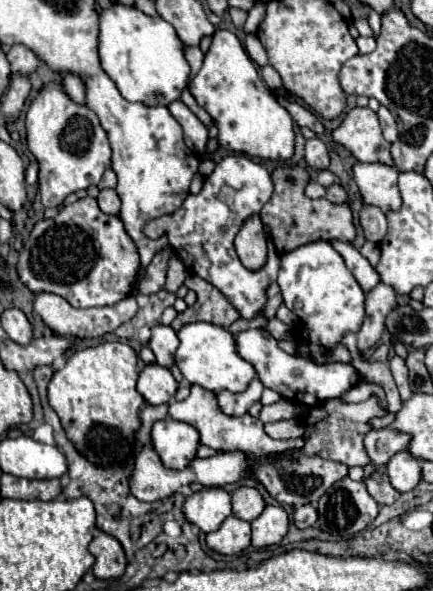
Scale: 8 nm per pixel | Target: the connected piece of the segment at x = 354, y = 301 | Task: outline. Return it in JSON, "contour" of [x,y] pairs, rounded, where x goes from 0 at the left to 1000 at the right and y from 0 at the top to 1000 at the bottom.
{"contour":[[[725,408],[651,431],[642,482],[651,486],[656,516],[693,540],[688,604],[711,604],[725,614],[808,614],[831,604],[813,597],[790,574],[799,563],[822,563],[836,553],[845,503],[790,431],[762,411]]]}

